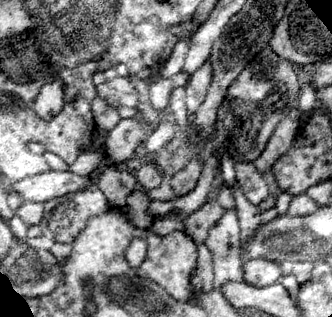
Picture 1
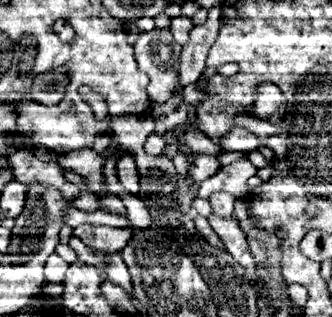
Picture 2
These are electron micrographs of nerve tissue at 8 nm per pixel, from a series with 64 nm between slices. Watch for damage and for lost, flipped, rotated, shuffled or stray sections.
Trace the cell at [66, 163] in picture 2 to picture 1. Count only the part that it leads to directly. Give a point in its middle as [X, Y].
[198, 221]

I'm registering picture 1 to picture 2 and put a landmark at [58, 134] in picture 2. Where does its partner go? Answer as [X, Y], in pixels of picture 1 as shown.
[183, 267]

